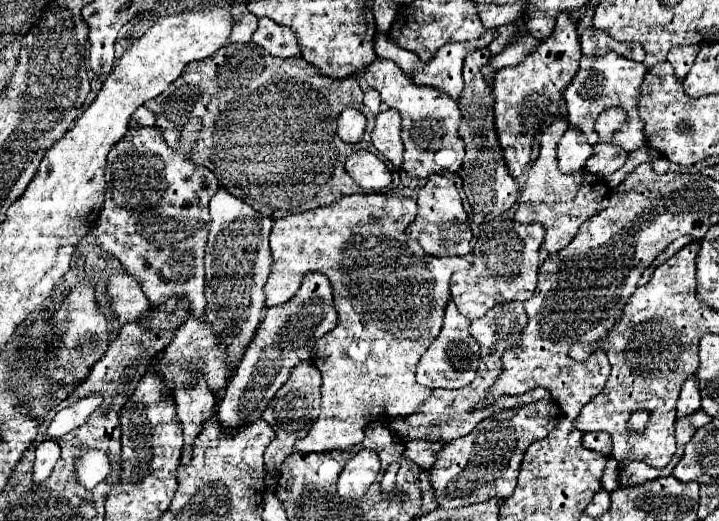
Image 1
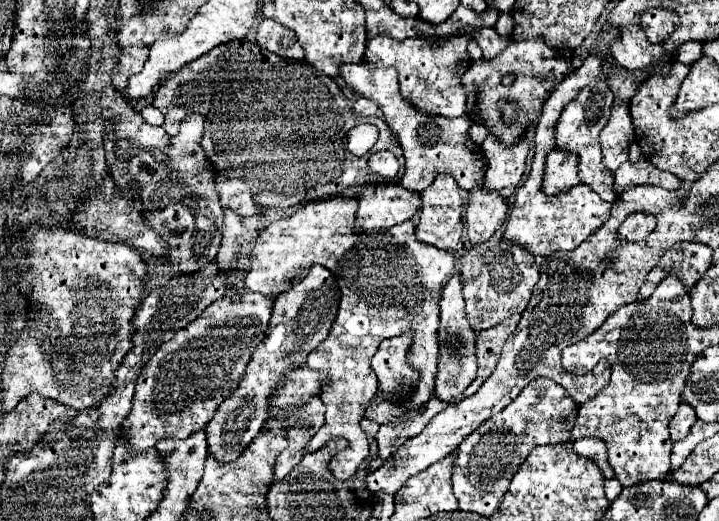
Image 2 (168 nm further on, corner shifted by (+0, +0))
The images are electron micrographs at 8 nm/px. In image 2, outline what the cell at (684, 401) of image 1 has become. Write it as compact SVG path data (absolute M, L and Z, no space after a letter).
M682 402L676 416L670 420L670 440L672 442L684 440L694 422L696 422L696 414L692 414L692 408L684 406L684 402Z

